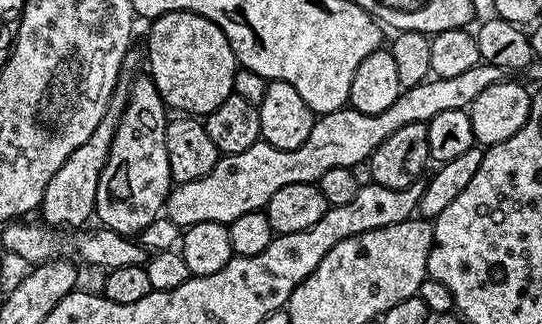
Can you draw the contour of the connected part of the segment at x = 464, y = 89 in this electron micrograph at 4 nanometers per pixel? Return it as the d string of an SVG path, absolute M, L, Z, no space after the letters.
M480 63L452 79L434 77L411 89L403 89L388 111L380 111L376 115L349 107L340 108L334 113L323 113L315 120L308 139L304 139L300 147L277 149L260 139L248 147L248 151L219 156L216 167L212 167L208 175L171 188L166 197L164 215L180 227L209 221L229 225L231 221L240 219L240 215L265 210L280 187L288 187L292 183L317 183L320 175L324 175L324 171L332 171L332 167L350 169L361 161L369 162L376 147L380 147L388 135L400 131L400 127L408 127L408 123L430 121L440 115L440 111L469 110L480 91L492 87L503 77L503 70Z

